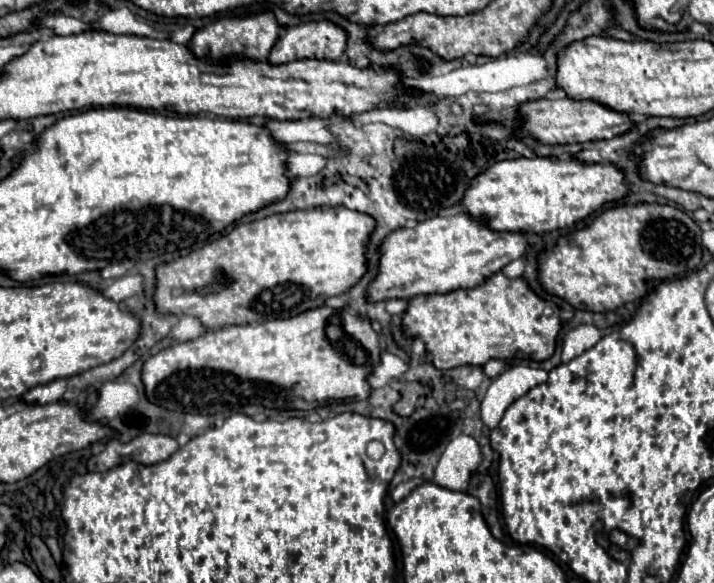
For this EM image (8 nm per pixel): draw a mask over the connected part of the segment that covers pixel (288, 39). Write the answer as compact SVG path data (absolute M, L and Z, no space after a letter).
M331 20L291 26L269 54L271 64L285 64L301 58L339 60L347 48L347 32Z

